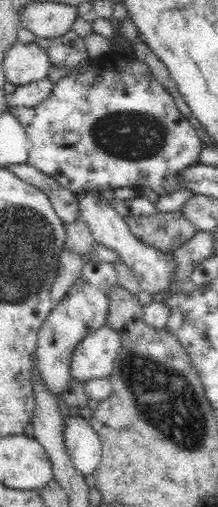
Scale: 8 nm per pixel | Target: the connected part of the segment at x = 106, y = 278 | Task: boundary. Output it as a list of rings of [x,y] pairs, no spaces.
[[[92,260],[84,263],[81,277],[69,289],[68,295],[51,309],[37,335],[36,365],[43,385],[63,403],[61,393],[69,381],[71,356],[75,346],[90,333],[106,325],[109,307],[109,290],[117,284],[114,265],[109,262],[95,263]]]

